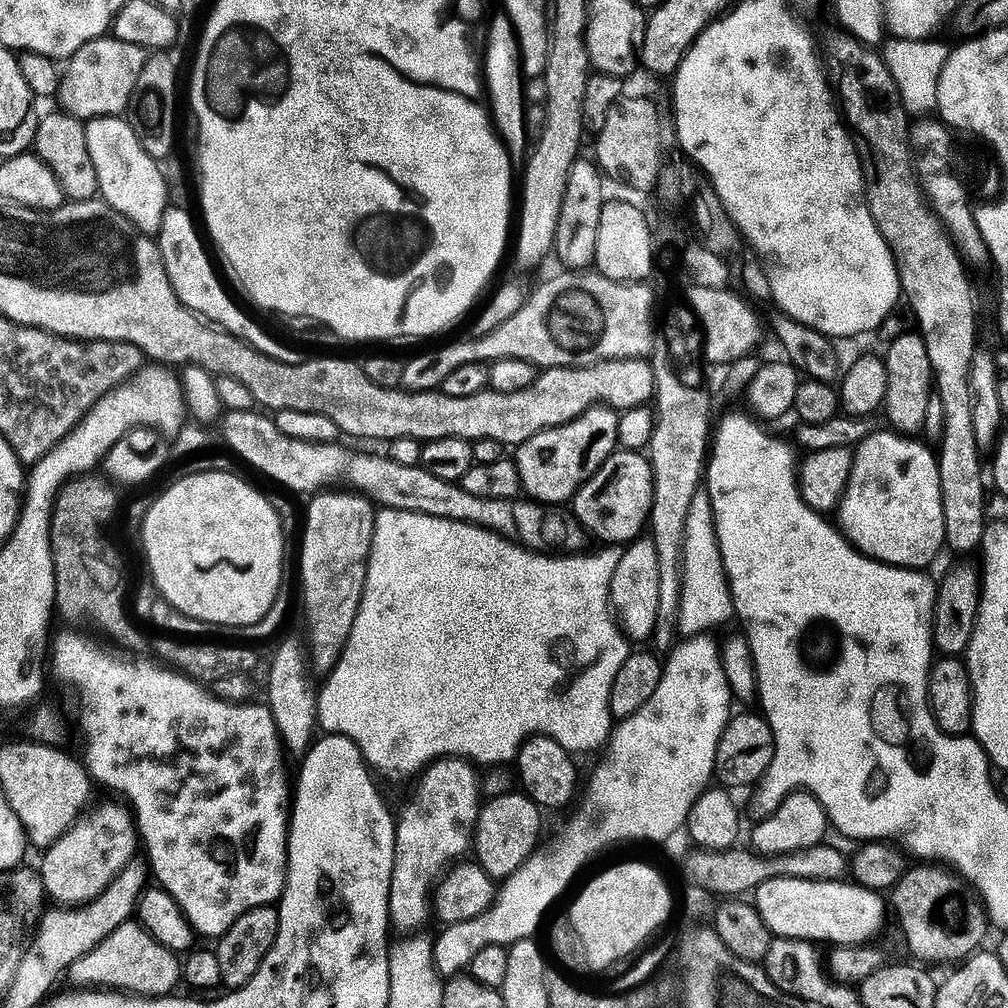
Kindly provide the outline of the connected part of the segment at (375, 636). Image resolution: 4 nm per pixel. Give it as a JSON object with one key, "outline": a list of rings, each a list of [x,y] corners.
{"outline":[[[393,508],[377,511],[362,606],[358,618],[354,618],[354,630],[350,630],[350,638],[340,660],[325,679],[329,680],[325,682],[324,689],[319,689],[316,701],[319,727],[324,727],[325,733],[355,740],[369,768],[392,780],[404,780],[412,775],[415,777],[423,773],[433,760],[441,758],[471,760],[477,766],[511,765],[519,756],[520,747],[532,736],[554,738],[554,742],[573,754],[596,752],[599,748],[601,751],[607,745],[614,727],[610,712],[610,690],[614,690],[614,678],[618,678],[622,662],[626,662],[630,655],[630,641],[614,619],[610,598],[610,582],[620,561],[620,552],[612,546],[600,551],[604,552],[596,552],[593,556],[532,552],[517,541],[466,522],[430,518],[426,514]]]}

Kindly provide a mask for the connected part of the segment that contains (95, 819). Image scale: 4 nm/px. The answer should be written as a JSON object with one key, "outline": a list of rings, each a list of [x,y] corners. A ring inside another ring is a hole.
{"outline":[[[123,803],[95,805],[91,814],[76,821],[65,836],[54,842],[51,848],[43,853],[44,861],[38,865],[40,880],[49,901],[66,908],[78,908],[98,899],[111,884],[117,883],[120,871],[132,860],[132,855],[138,852],[138,829],[133,813]]]}

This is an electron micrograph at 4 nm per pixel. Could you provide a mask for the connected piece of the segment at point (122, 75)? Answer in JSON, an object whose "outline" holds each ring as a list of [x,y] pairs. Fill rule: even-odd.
{"outline":[[[115,38],[91,40],[82,50],[70,57],[72,69],[63,73],[58,93],[59,107],[67,115],[85,122],[96,120],[100,116],[123,117],[128,111],[138,78],[146,66],[149,49],[134,46],[130,42],[122,42]]]}

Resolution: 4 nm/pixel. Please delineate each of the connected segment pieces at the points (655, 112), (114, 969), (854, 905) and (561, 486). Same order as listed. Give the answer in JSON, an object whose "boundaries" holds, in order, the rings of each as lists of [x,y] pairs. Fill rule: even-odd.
{"boundaries":[[[[640,96],[634,97],[633,100],[631,98],[620,100],[614,106],[614,110],[610,110],[610,114],[606,117],[606,130],[602,130],[595,137],[596,155],[594,155],[600,171],[609,181],[621,176],[636,192],[657,187],[662,177],[661,121],[662,115],[659,110]]],[[[129,922],[118,926],[110,938],[103,940],[96,949],[82,961],[85,985],[99,986],[104,990],[115,990],[134,996],[170,996],[182,984],[182,960],[162,942],[148,933],[139,922]]],[[[778,878],[756,889],[754,903],[773,937],[809,942],[821,940],[829,946],[871,945],[883,930],[884,919],[890,916],[889,905],[881,893],[844,880],[818,882]]],[[[597,406],[574,418],[574,422],[523,440],[514,453],[523,495],[545,506],[567,505],[576,497],[577,490],[618,451],[620,418],[616,409]]]]}

